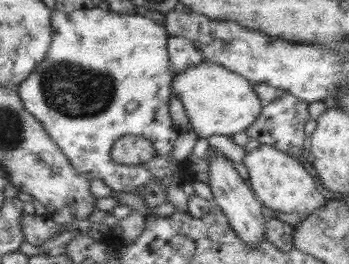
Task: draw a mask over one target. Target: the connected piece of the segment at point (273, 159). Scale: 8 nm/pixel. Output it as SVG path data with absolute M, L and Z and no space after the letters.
M260 144L245 155L243 163L249 170L248 181L267 214L274 212L305 213L324 205L325 197L317 191L313 177L303 169L301 162L295 161L294 156L279 151L278 148Z

